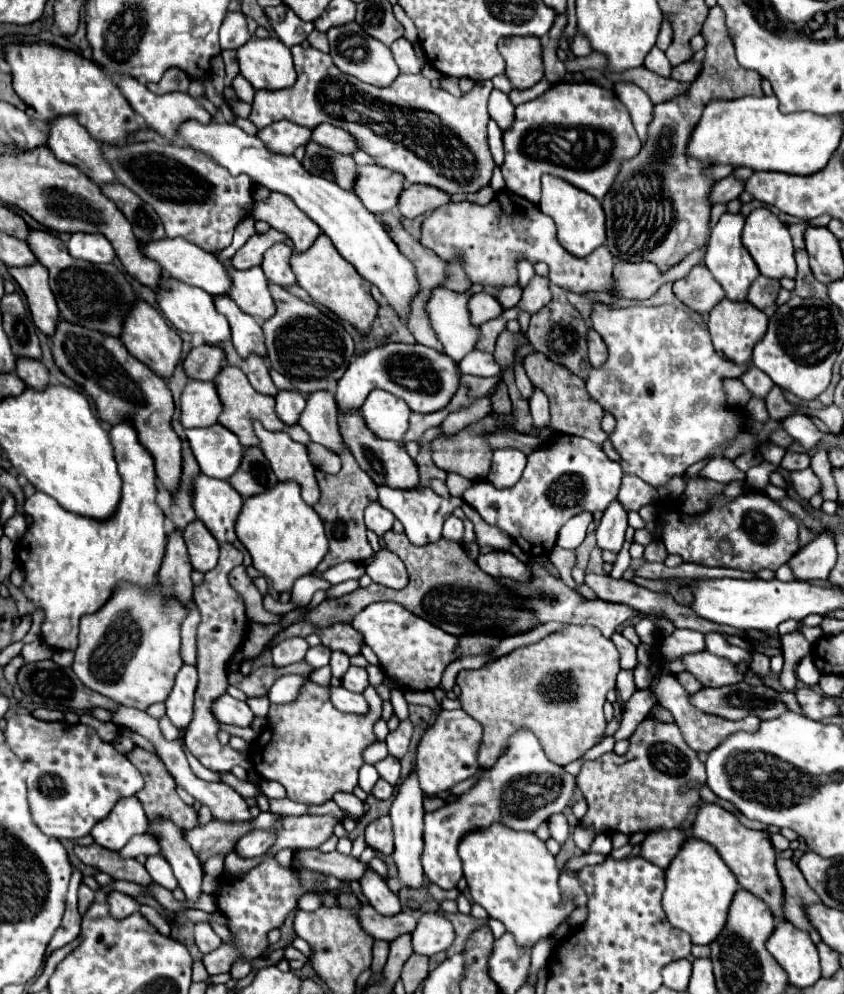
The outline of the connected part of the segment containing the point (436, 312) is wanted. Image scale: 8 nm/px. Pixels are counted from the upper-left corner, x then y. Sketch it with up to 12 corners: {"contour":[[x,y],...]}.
{"contour":[[435,286],[425,312],[445,354],[461,362],[479,342],[467,304],[483,291]]}

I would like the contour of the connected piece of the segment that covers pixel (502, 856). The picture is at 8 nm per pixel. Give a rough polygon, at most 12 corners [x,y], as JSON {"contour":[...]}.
{"contour":[[505,824],[467,832],[473,902],[521,946],[551,936],[561,872],[545,842]]}

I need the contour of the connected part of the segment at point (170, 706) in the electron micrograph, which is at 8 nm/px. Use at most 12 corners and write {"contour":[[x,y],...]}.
{"contour":[[183,664],[165,700],[167,716],[185,730],[193,718],[197,676]]}

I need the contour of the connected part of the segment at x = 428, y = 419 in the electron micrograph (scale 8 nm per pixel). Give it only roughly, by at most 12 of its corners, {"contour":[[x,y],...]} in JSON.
{"contour":[[453,406],[435,414],[411,412],[403,440],[419,440],[425,430],[439,426]]}

